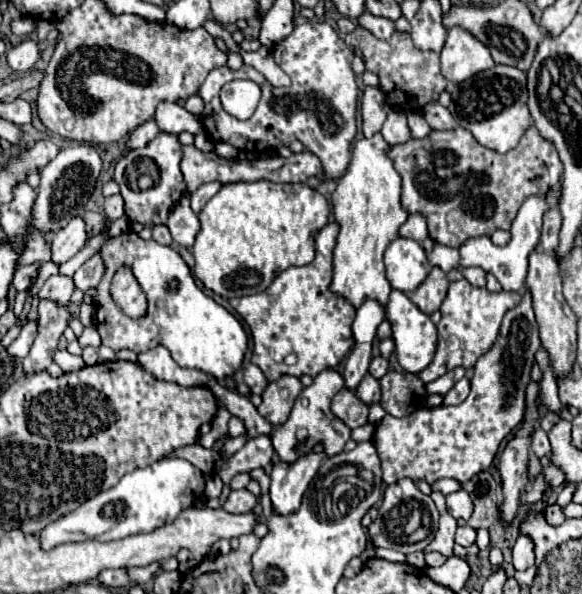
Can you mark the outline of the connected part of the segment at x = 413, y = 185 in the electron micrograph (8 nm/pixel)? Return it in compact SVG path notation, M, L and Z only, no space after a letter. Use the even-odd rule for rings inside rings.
M529 126L523 138L519 140L519 144L507 154L489 150L481 146L465 128L455 128L455 132L433 130L423 140L411 138L405 144L391 146L389 156L395 162L395 170L403 178L403 206L409 212L423 212L423 216L427 218L429 236L435 242L451 246L451 248L459 248L467 238L473 238L473 236L491 236L499 228L509 230L521 204L529 196L547 192L549 188L557 186L563 172L563 164L559 160L557 148L553 146L553 142L545 140L535 126ZM471 198L481 198L481 214L475 212Z

